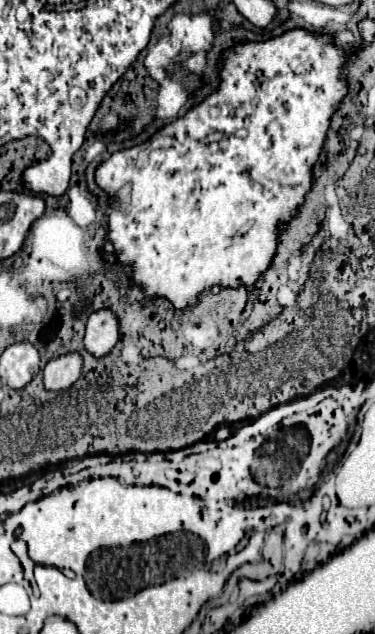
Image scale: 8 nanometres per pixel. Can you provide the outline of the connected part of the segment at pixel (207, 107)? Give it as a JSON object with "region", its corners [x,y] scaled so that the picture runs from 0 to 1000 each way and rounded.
{"region":[[[784,46],[757,52],[752,58],[720,62],[707,66],[656,66],[629,71],[621,77],[589,85],[581,98],[587,110],[587,140],[560,150],[549,159],[507,172],[491,185],[469,188],[459,197],[443,197],[427,203],[400,219],[368,232],[352,232],[341,238],[320,238],[293,244],[256,270],[256,285],[272,298],[283,298],[293,308],[315,308],[325,295],[341,295],[341,317],[336,323],[304,320],[304,333],[288,345],[293,368],[288,377],[299,383],[299,396],[309,399],[315,412],[325,418],[352,421],[352,440],[368,446],[389,465],[411,468],[443,468],[469,487],[496,487],[501,481],[523,481],[523,468],[571,453],[571,450],[597,450],[597,453],[635,453],[640,446],[677,450],[677,443],[720,421],[725,405],[736,399],[736,377],[741,377],[741,352],[773,349],[789,339],[795,323],[811,320],[811,308],[827,301],[832,292],[832,263],[859,241],[859,229],[869,219],[869,207],[880,197],[880,185],[896,175],[901,162],[923,150],[923,128],[917,128],[917,103],[928,99],[939,80],[912,80],[907,74],[891,71],[880,55],[843,55],[843,52],[816,52],[811,46]]]}

